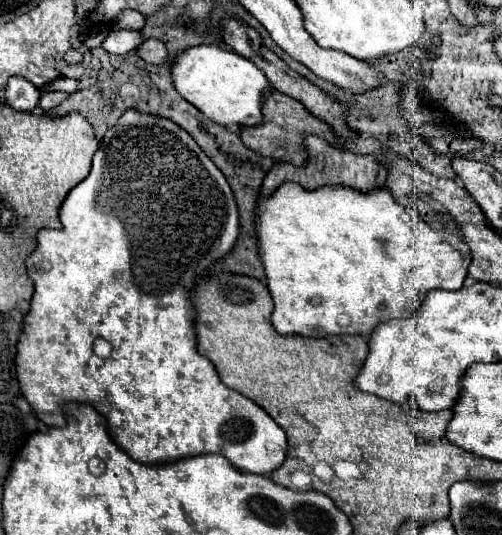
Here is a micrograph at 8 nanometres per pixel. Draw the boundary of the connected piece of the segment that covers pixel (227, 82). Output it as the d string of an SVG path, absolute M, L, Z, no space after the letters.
M201 44L183 50L175 56L171 66L171 80L175 90L189 100L195 108L199 108L213 122L229 126L229 124L245 124L257 126L263 120L261 114L261 98L265 90L271 90L265 74L247 58L223 50L215 44Z

